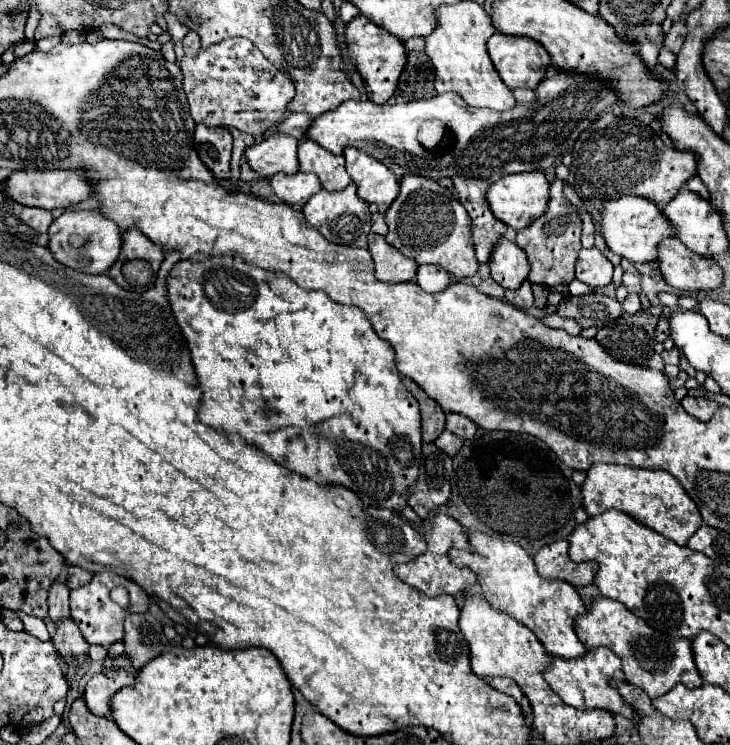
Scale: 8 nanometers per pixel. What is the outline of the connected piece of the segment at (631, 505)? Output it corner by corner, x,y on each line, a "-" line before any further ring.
596,463
582,483
582,507
590,517
596,517
608,509
624,511
632,515
632,519
636,519
640,525
658,531
678,545
686,545
686,541
702,525
696,503
692,503
692,499
682,491
680,483
666,471

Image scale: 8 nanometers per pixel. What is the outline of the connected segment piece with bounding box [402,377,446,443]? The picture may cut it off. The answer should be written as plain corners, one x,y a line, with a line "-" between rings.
402,379
402,383
406,385
406,389
416,397
416,401
420,403
420,413
422,413
422,439
426,443
432,443
442,431
444,431
444,421
446,421
446,413
440,409
440,405
430,399
412,379

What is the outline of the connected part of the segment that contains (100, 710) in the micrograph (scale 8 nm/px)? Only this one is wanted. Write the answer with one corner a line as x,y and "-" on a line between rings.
110,669
94,675
84,691
84,701
94,715
108,717
112,713
110,699
116,691
134,685
134,675
122,669

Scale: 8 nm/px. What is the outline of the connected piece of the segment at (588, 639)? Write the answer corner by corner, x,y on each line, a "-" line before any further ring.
598,597
592,607
576,619
576,633
586,649
612,649
622,659
622,671
626,673
626,681
644,689
650,699
664,695
678,683
686,685
688,689
696,689
704,683
694,663
690,639
672,639
668,635
658,635
622,603
608,597

